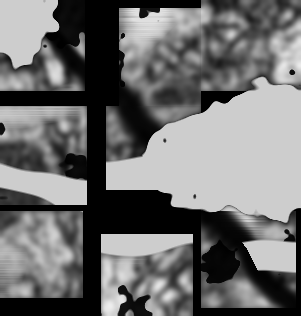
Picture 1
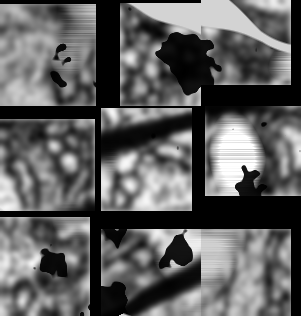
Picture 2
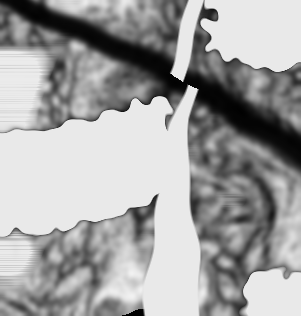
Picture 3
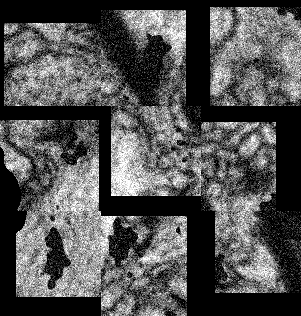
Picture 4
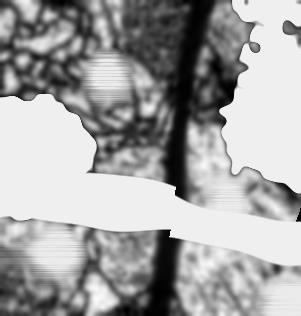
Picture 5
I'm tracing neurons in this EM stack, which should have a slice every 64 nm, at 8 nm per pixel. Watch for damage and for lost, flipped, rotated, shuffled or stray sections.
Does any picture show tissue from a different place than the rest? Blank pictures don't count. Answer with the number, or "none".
none

